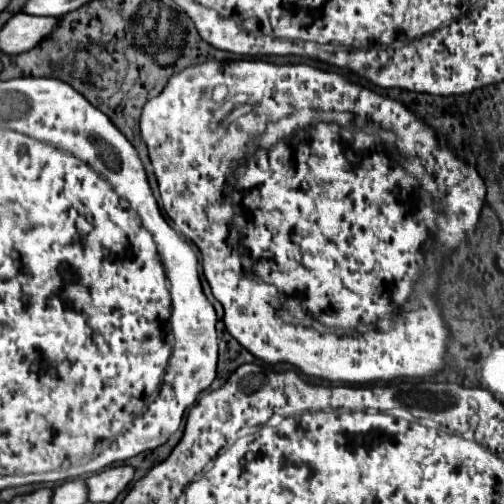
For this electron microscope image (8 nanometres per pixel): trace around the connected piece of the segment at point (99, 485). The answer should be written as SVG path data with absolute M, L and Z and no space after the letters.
M120 465L120 467L100 471L88 479L84 479L88 501L112 503L126 489L126 485L132 481L132 477L134 477L134 469L130 465Z

